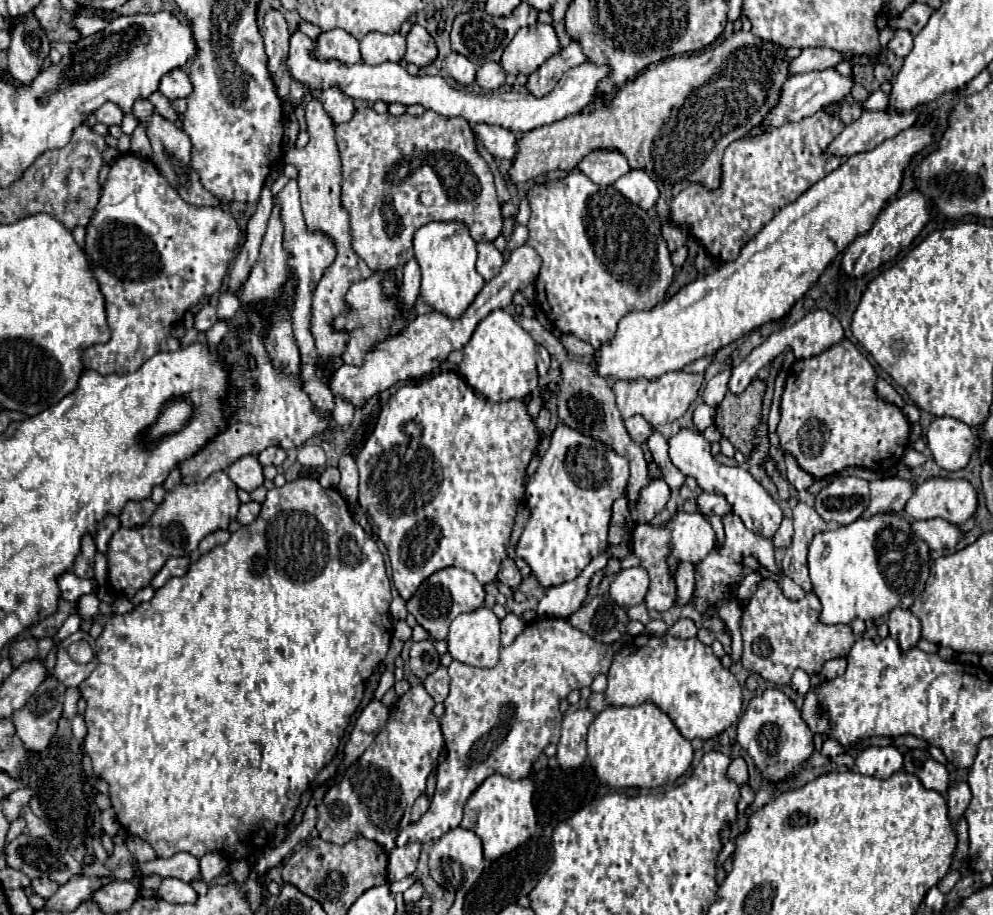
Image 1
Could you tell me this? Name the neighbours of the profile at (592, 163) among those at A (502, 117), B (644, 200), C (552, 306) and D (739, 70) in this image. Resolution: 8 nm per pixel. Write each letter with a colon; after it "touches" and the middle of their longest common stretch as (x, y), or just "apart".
A: apart
B: touches (621, 176)
C: touches (591, 179)
D: touches (607, 148)

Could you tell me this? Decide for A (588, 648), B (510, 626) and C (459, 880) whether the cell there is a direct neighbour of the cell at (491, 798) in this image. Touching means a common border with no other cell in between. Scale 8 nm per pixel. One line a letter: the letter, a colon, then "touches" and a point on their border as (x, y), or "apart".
A: touches (481, 784)
B: apart
C: touches (479, 838)

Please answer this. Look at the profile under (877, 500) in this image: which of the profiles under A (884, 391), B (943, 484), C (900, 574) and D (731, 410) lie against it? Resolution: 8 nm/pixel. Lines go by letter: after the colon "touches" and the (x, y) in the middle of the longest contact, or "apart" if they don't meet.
A: apart
B: touches (909, 499)
C: touches (882, 513)
D: apart

